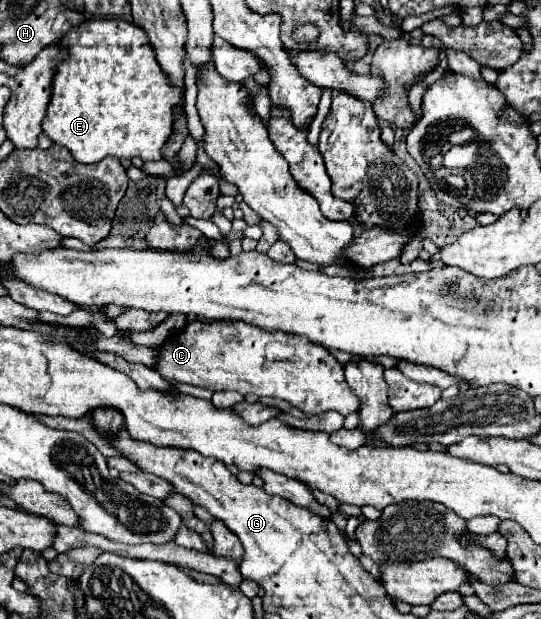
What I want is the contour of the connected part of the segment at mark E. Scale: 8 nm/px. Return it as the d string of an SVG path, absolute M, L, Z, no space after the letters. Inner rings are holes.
M123 18L85 20L81 26L71 28L61 38L61 44L69 48L71 54L57 66L51 104L43 118L43 132L55 144L65 146L81 164L95 164L107 156L119 160L131 160L135 156L143 160L163 160L163 148L169 136L173 136L175 112L183 112L185 90L173 86L169 76L159 68L155 50L143 28Z

